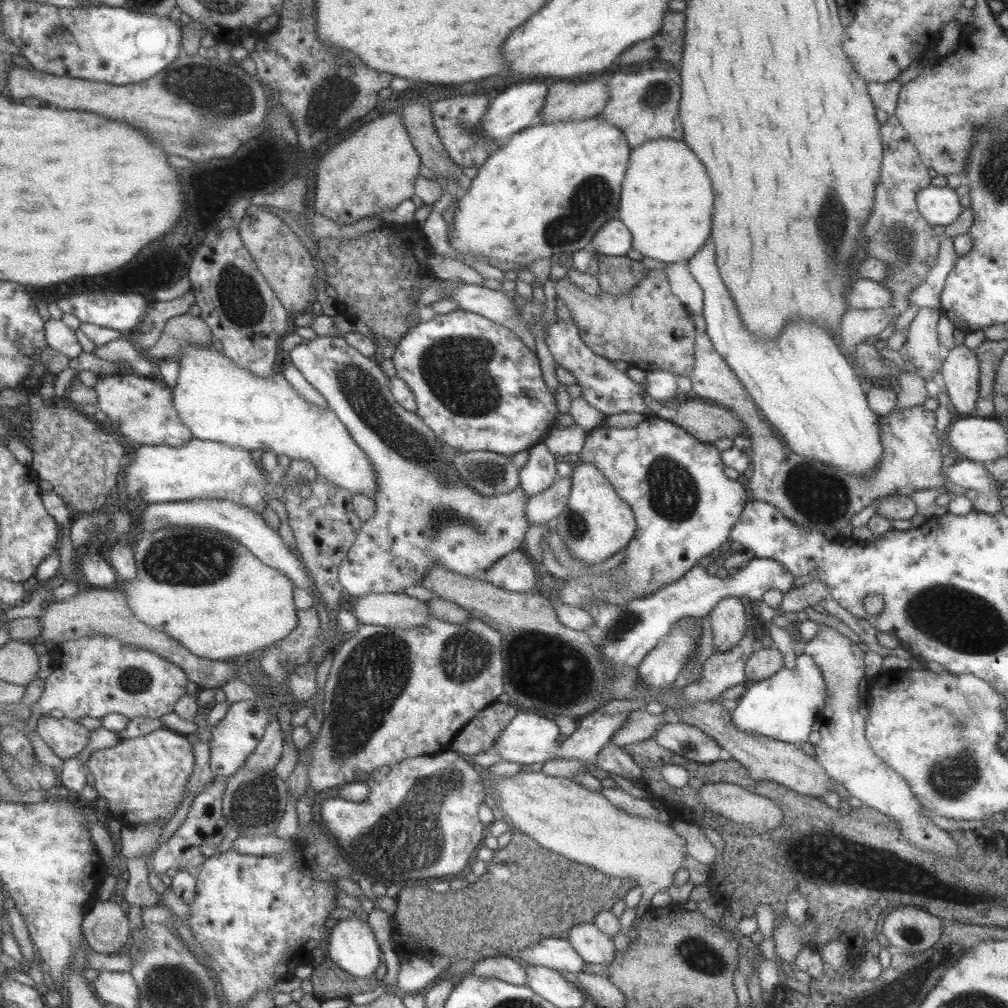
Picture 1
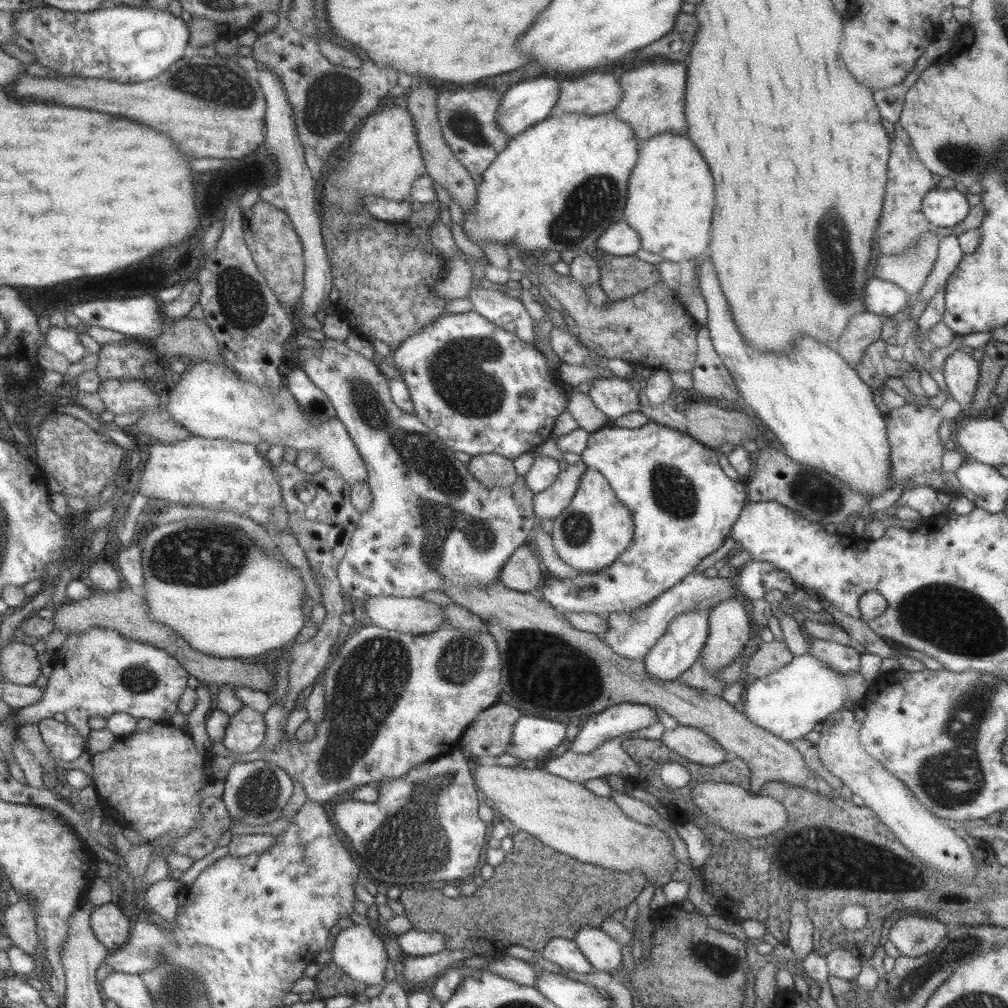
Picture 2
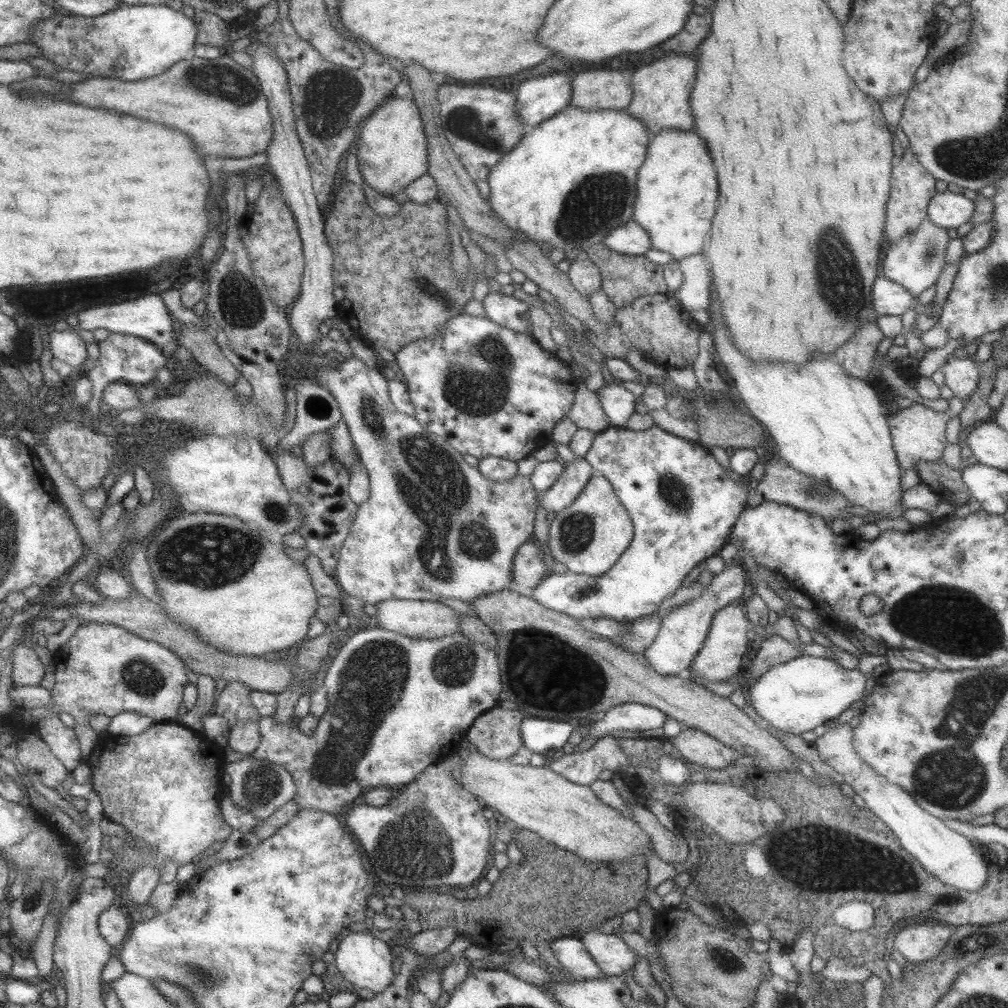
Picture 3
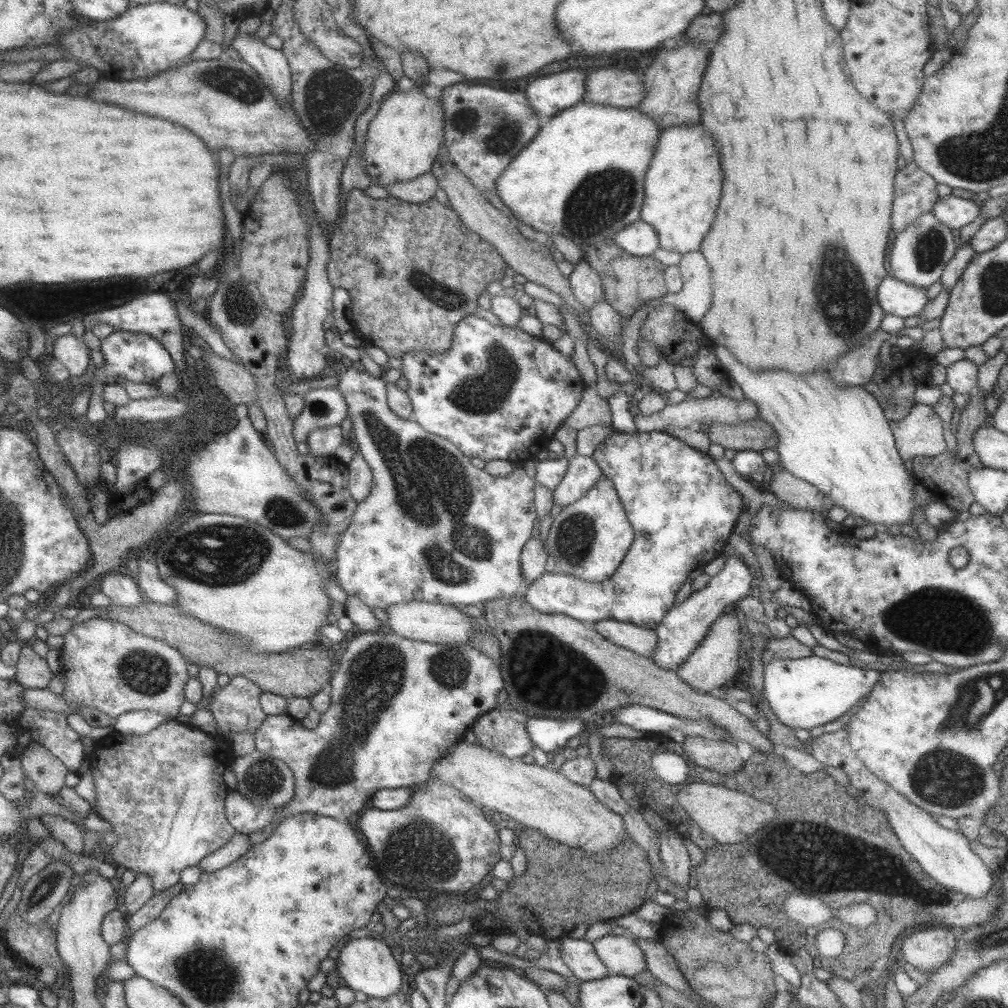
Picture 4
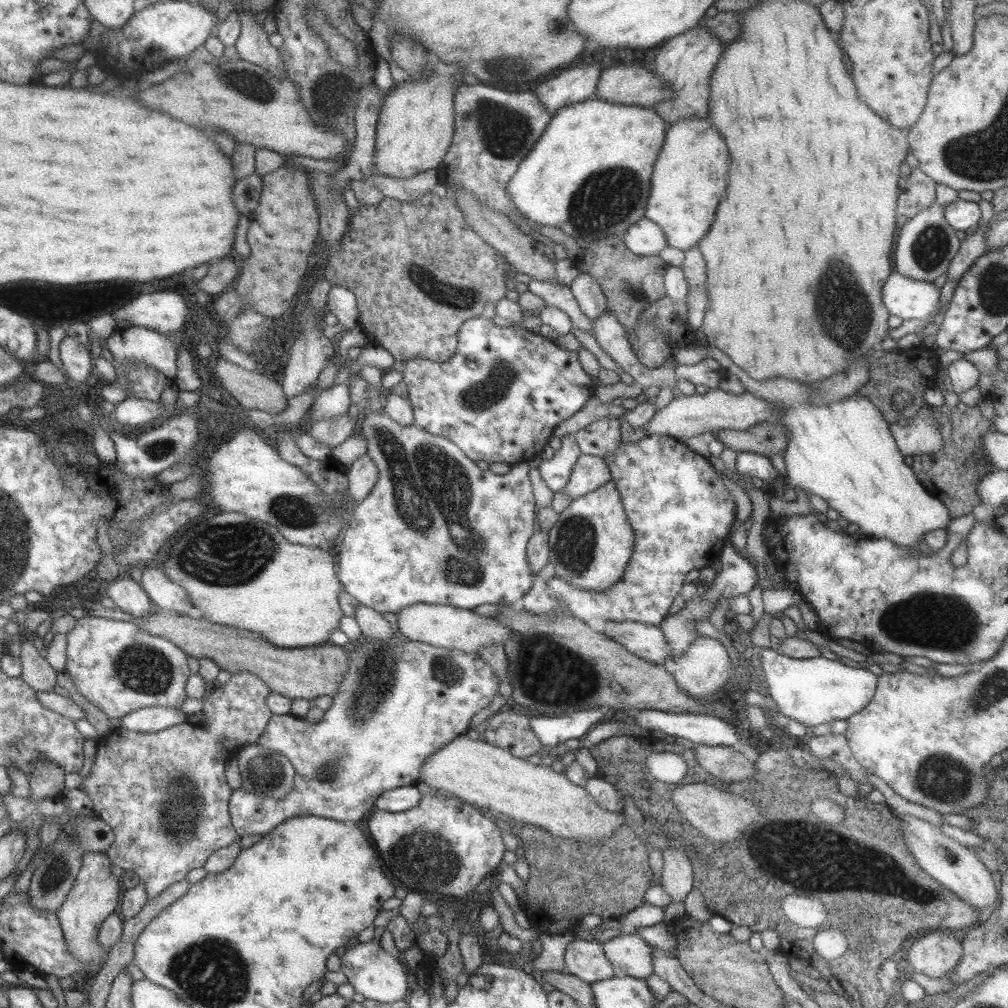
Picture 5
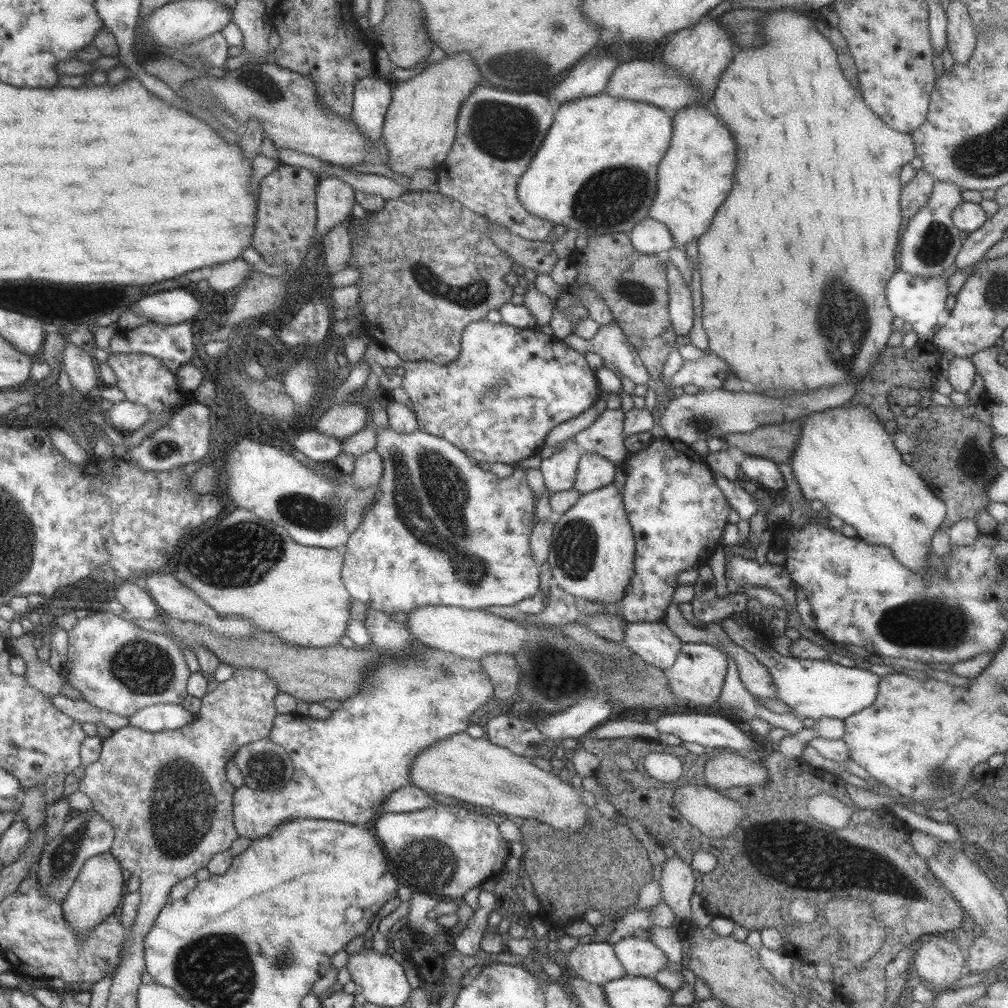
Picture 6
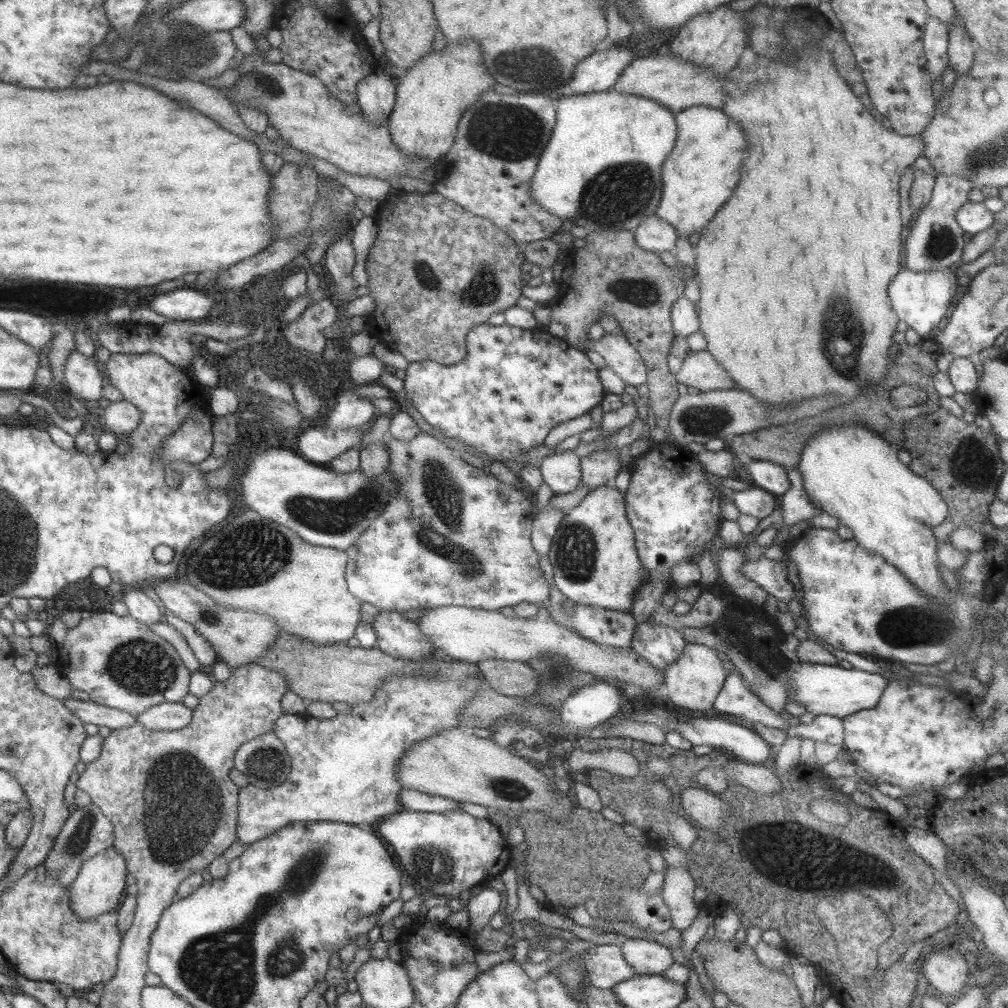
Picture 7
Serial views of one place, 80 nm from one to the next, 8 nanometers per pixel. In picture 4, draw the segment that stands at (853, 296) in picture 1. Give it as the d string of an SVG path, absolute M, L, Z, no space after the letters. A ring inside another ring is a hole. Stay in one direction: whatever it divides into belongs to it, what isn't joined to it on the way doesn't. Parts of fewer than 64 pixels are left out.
M889 274L877 286L876 296L883 313L903 319L919 316L928 302L926 289L909 287Z

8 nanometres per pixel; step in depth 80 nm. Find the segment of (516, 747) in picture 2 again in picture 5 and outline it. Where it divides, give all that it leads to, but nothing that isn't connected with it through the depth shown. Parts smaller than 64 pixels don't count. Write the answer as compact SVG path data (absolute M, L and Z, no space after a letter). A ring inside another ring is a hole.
M579 710L573 712L573 716L537 716L529 720L529 728L537 737L537 740L549 751L558 744L563 744L569 739L579 739L601 718L601 712L597 710Z

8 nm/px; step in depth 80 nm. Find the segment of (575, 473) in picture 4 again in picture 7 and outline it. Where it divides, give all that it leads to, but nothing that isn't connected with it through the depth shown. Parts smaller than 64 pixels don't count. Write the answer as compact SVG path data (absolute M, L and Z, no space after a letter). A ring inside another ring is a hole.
M597 450L580 458L580 485L593 490L598 486L613 482L621 466L616 452Z

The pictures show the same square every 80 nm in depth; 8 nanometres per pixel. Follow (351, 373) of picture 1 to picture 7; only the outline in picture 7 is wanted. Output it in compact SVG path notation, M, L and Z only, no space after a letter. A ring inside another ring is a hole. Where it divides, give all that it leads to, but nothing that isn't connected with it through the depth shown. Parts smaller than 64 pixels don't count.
M419 432L419 434L410 438L407 442L395 440L386 435L383 439L384 447L389 455L389 464L386 470L390 470L390 475L398 482L396 495L388 500L388 503L382 508L382 511L369 523L356 540L344 551L347 555L347 564L345 566L345 580L348 591L361 602L372 604L379 611L405 611L417 609L428 609L446 606L466 606L469 608L482 608L483 610L498 610L502 606L515 606L517 603L533 603L537 606L548 606L549 584L543 579L542 572L538 566L539 555L533 550L530 534L532 522L535 517L535 505L533 496L521 484L517 482L514 487L497 480L491 473L484 474L479 468L473 467L460 457L453 449L447 447L445 442L438 440Z

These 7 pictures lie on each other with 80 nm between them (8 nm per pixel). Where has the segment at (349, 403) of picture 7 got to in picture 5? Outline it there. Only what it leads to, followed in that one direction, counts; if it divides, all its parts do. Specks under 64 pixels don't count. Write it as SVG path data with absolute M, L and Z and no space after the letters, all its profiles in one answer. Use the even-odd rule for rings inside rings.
M345 413L339 417L313 423L306 434L313 436L317 442L333 448L341 444L349 435L353 435L357 431L357 426L357 418L351 419Z

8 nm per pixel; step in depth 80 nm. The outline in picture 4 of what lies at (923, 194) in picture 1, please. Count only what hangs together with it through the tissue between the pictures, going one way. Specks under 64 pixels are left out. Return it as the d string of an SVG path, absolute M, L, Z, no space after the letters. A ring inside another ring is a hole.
M954 195L938 197L930 208L933 216L945 226L959 229L979 217L980 207L971 199L965 199Z

